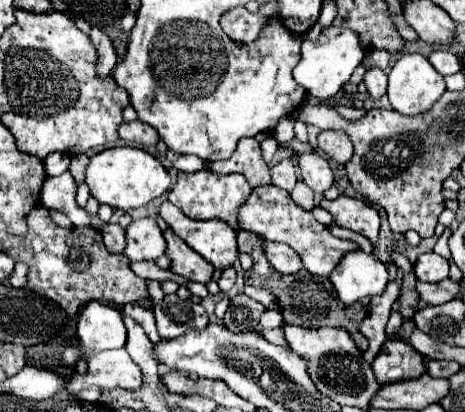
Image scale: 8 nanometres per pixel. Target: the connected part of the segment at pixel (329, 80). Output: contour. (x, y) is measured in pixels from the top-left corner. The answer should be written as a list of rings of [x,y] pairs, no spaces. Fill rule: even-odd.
[[[323,27],[317,41],[303,41],[301,45],[301,61],[293,69],[293,77],[299,85],[307,89],[313,97],[335,97],[341,87],[349,81],[351,73],[361,65],[365,57],[365,49],[361,47],[361,37],[353,29],[345,27]]]

